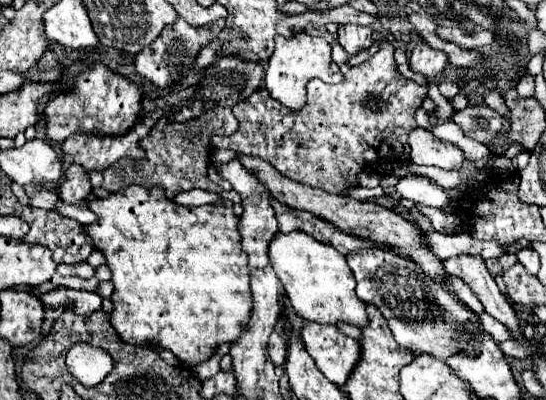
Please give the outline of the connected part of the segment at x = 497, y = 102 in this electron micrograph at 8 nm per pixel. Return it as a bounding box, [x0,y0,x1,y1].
[483,88,511,118]

